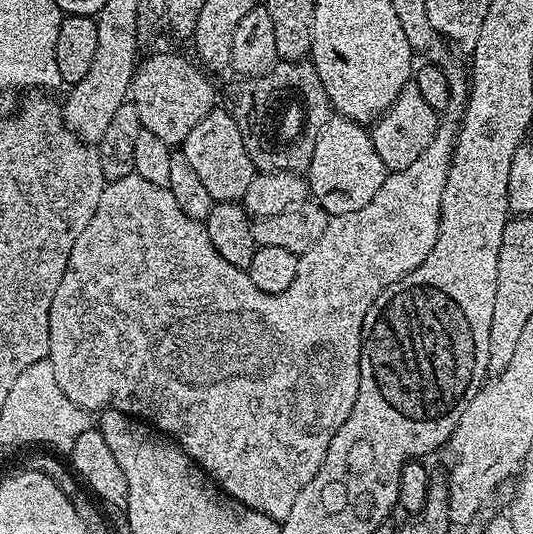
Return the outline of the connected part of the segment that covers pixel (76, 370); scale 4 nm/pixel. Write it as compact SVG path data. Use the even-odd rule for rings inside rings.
M447 65L445 72L450 85L450 99L448 108L444 111L445 121L439 125L432 144L428 144L428 148L424 148L423 154L413 164L408 164L408 168L387 173L384 184L380 184L380 192L376 192L376 196L372 196L372 200L368 200L364 208L333 215L324 228L324 236L320 236L320 240L316 240L312 248L300 255L296 280L292 280L292 284L288 284L288 288L284 288L284 292L279 294L260 292L260 288L252 284L246 270L236 268L236 264L228 264L228 260L224 260L224 256L220 256L220 252L212 248L212 240L208 240L205 225L180 212L180 204L176 204L176 196L172 196L169 188L148 184L148 180L136 173L115 182L107 182L100 196L100 204L96 204L96 212L92 220L88 220L88 228L80 232L80 240L76 240L68 256L60 288L56 288L56 296L52 296L48 360L52 364L52 372L56 372L56 381L64 391L64 396L68 396L72 404L81 406L87 412L119 410L122 414L149 424L177 442L223 494L256 512L264 512L264 516L269 518L286 518L288 512L292 512L292 504L296 504L296 496L304 492L304 484L308 484L308 480L316 476L320 464L324 464L324 456L328 452L328 444L332 444L332 436L336 436L340 424L348 420L352 404L356 404L360 388L362 325L364 316L368 316L368 308L372 308L380 292L396 284L396 280L400 280L408 272L420 268L438 239L442 197L450 172L450 161L454 155L454 140L458 137L459 123L466 110L466 96L470 93L465 69Z

